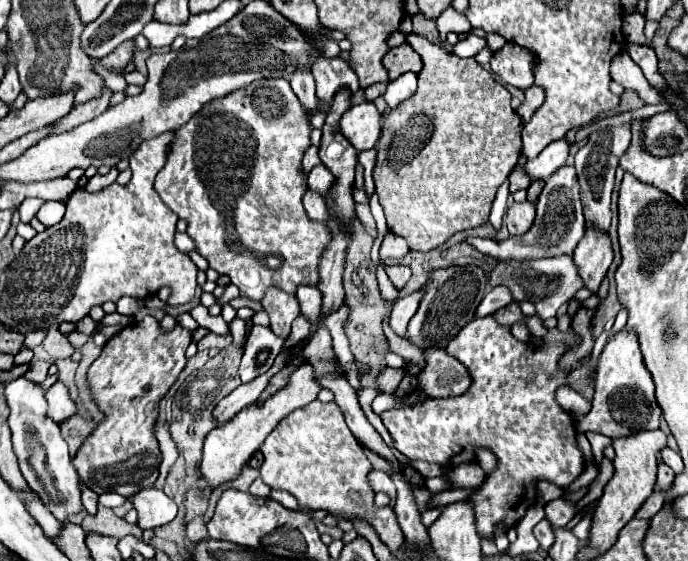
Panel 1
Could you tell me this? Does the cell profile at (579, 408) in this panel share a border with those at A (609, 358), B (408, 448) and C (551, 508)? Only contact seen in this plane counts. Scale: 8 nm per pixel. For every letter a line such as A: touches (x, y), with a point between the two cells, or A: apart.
A: touches (587, 412)
B: touches (559, 403)
C: apart

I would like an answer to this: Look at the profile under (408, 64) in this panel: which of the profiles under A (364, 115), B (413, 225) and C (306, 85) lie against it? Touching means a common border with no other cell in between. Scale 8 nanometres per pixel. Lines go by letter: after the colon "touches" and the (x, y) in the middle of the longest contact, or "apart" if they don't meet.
A: apart
B: touches (417, 53)
C: apart

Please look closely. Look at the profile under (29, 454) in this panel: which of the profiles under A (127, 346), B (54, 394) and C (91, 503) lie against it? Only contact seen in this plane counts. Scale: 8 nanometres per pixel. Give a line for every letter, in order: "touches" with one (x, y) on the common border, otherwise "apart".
A: touches (75, 470)
B: touches (48, 415)
C: touches (81, 495)

